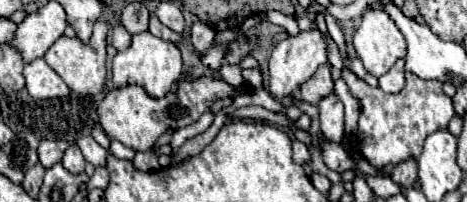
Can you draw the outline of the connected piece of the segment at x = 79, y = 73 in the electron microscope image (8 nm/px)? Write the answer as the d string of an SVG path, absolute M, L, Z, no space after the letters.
M99 20L93 28L93 36L87 44L83 44L79 38L67 38L61 36L43 56L45 62L65 80L65 84L77 92L77 94L99 94L105 86L105 36L107 36L107 24Z

